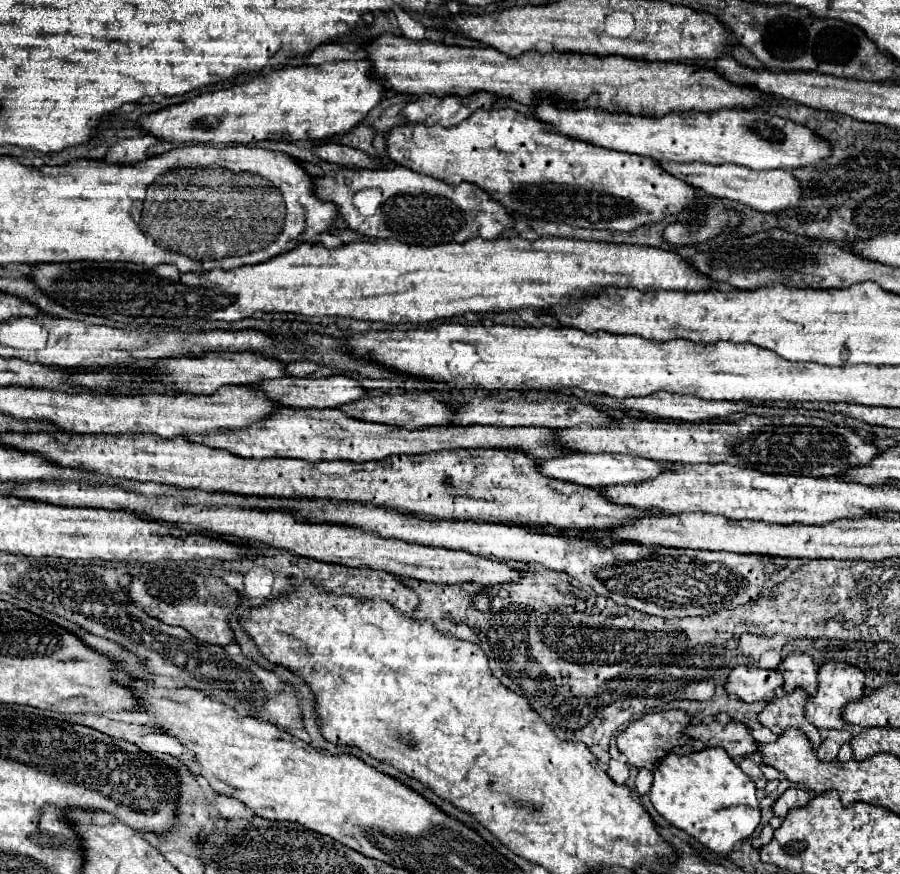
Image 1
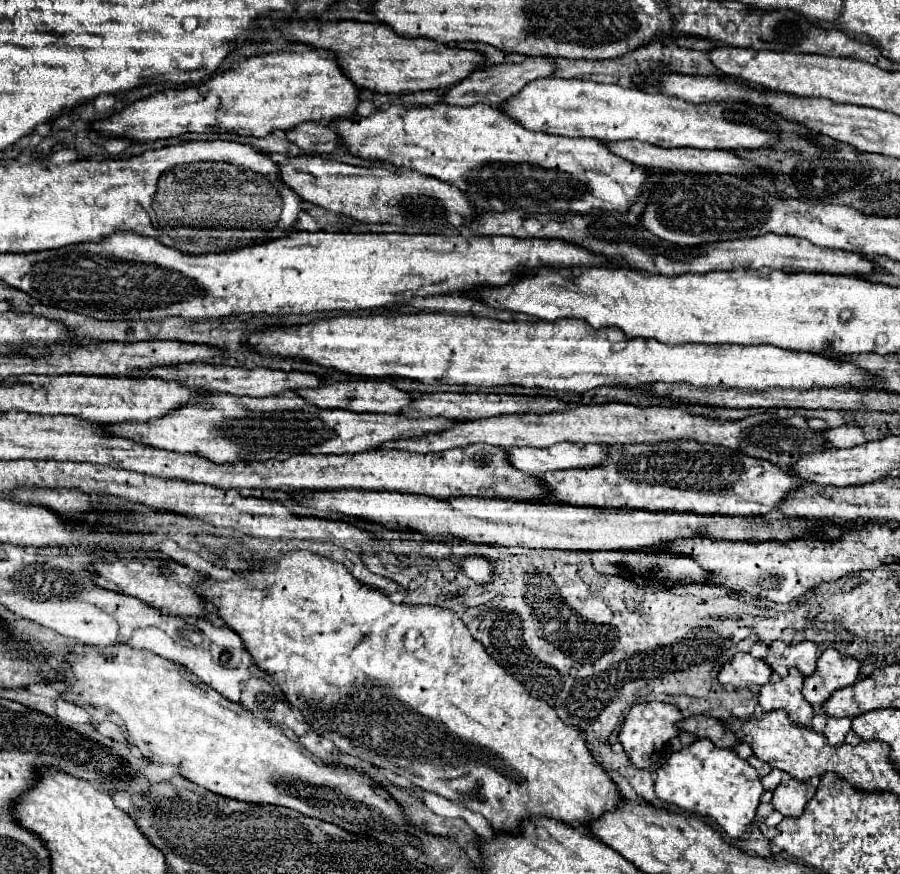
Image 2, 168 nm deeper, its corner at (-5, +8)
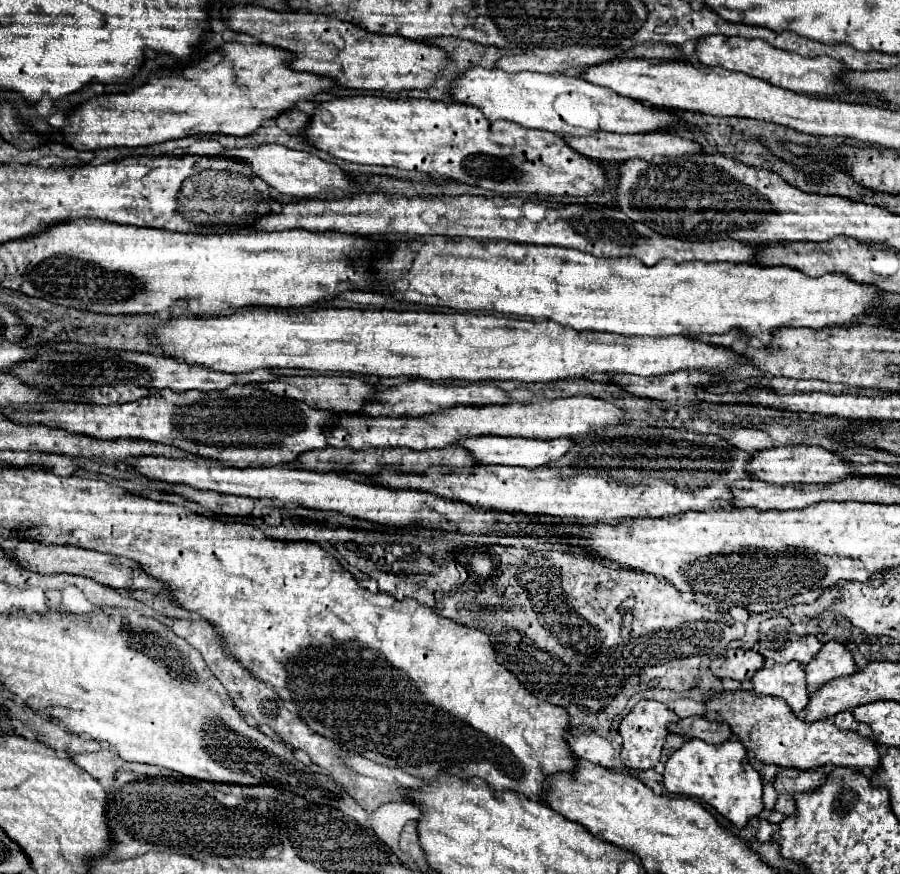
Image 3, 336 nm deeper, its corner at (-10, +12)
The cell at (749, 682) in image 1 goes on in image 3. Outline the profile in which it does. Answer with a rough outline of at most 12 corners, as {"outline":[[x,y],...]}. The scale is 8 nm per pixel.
{"outline":[[728,650],[710,664],[718,678],[750,680],[764,666],[754,650]]}

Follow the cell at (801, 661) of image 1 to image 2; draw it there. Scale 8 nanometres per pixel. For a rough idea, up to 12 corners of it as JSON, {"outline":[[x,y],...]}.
{"outline":[[777,640],[767,664],[781,678],[791,668],[817,670],[817,644]]}

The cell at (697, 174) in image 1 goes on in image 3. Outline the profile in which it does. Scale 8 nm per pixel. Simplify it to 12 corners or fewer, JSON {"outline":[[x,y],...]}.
{"outline":[[668,132],[562,136],[598,162],[698,154],[692,140]]}

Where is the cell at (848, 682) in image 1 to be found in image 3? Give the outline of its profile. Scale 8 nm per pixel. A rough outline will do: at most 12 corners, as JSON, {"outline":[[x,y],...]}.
{"outline":[[830,640],[806,664],[812,694],[830,678],[854,674],[844,644]]}

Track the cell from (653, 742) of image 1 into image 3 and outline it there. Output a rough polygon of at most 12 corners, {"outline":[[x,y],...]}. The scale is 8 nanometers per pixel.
{"outline":[[640,700],[620,722],[620,760],[634,770],[660,762],[666,726],[678,716]]}

